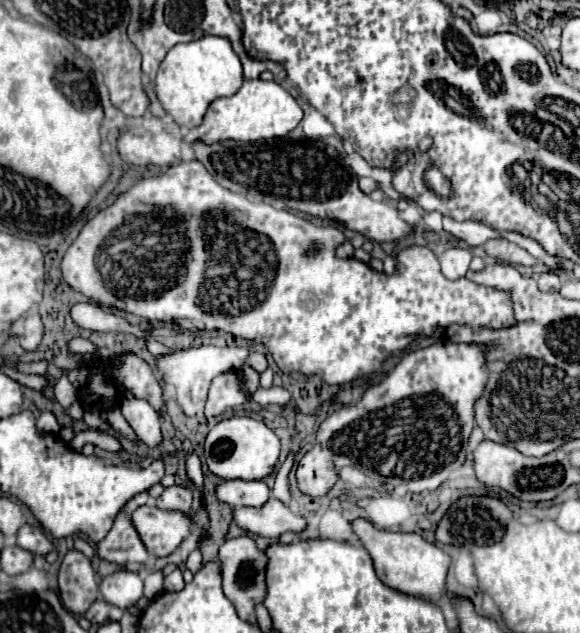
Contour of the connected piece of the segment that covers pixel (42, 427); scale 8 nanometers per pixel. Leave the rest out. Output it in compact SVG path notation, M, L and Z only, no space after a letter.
M49 411L41 413L37 418L36 426L41 433L52 433L56 435L60 431L60 426L55 415Z

